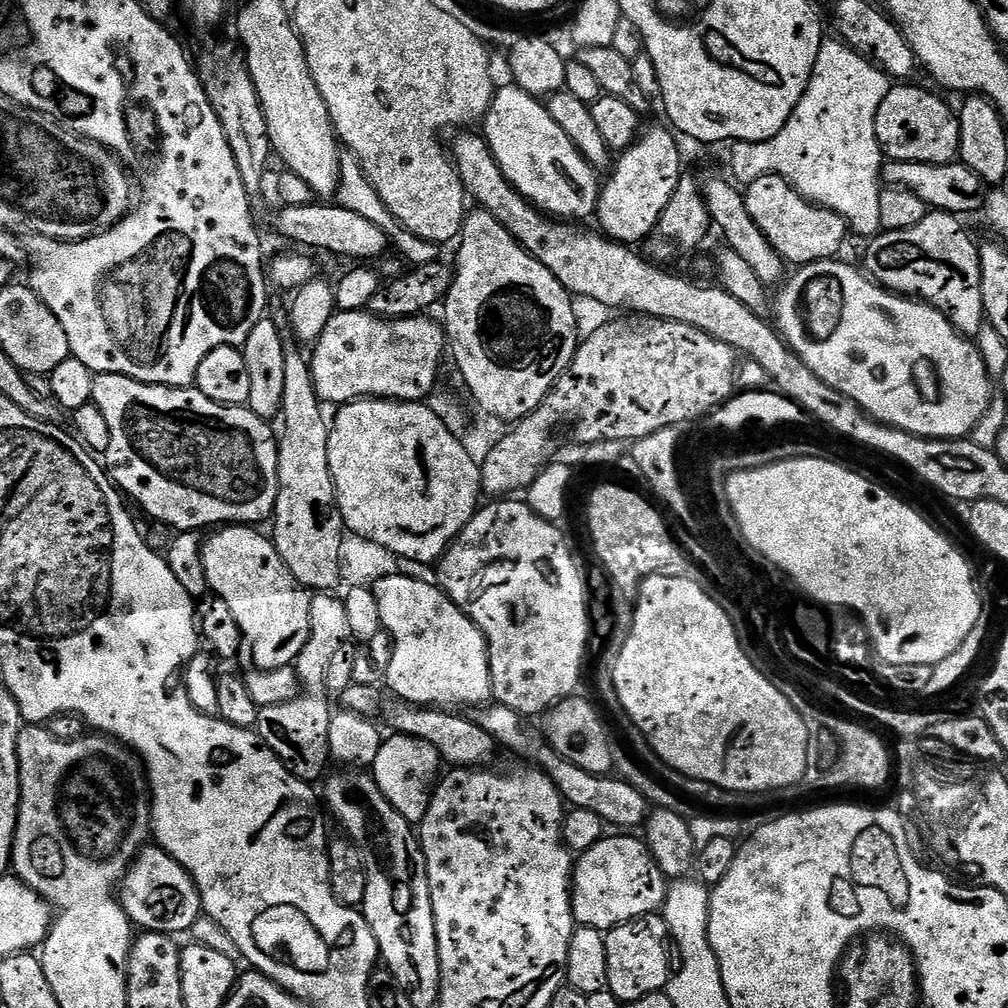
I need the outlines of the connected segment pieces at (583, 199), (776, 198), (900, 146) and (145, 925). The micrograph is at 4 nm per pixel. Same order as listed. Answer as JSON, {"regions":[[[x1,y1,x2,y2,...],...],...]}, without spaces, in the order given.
{"regions":[[[507,87,495,89,486,117,486,139,502,174,534,207,553,218,563,218,568,222,584,222,580,220,586,219,587,216,588,219,595,217,596,203,600,201,602,187,601,181,596,181,597,169,576,149,574,142,570,142,566,130,562,130,562,126,558,126,558,122,550,118,547,107,537,97,526,94,518,87]],[[763,176,753,184,747,185,744,201,746,202,746,210,750,210,750,218,754,218,758,230,762,230,762,234,766,234,770,246,774,246,776,253,792,266,833,259,839,253,836,251,843,246,844,239,850,236,848,223,844,219,830,210,811,204,805,196,797,194,780,176]],[[912,86,889,87,882,106,878,106,876,115,876,137,880,151,888,160,902,162,922,162,923,164,950,164,957,159,960,151,960,122,954,108,951,108,940,96,927,92,924,88]],[[158,846,140,849,118,885,118,899,133,925,150,932,187,933,202,914,200,891,196,889,190,874]]]}

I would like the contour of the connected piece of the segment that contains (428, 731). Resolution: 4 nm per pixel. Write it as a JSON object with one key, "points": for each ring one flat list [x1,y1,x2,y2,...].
{"points":[[398,705,388,712,388,724,393,733,401,736,413,736,422,742,430,742,434,750,438,750,441,761,452,768,482,768,491,765,491,760,498,753,496,739,482,726,478,726,475,719,468,720,464,714,457,714,452,710,433,710,428,706]]}

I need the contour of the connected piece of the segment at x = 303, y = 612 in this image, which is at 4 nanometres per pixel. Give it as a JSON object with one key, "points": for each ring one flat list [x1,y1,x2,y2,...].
{"points":[[224,526,217,536,203,541,200,551,201,564,204,567,205,580,211,595,220,596,226,606,234,613,234,622,238,622,247,647,252,647,252,660,259,670,276,670,295,665,302,646,306,646,310,634,310,596,297,584,282,562,275,543,252,526]]}

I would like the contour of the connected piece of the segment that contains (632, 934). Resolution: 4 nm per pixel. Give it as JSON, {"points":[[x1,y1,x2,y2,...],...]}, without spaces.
{"points":[[643,923,619,924,604,937,606,942,606,970,608,971,607,989,613,992,622,1002,646,998,646,994,667,989,670,979,670,967,668,968,668,952,664,944,648,928,643,928]]}

